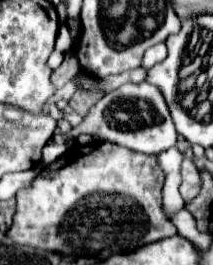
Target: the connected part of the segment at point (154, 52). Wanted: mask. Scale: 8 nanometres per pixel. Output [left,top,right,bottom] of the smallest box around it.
[142,43,166,69]

